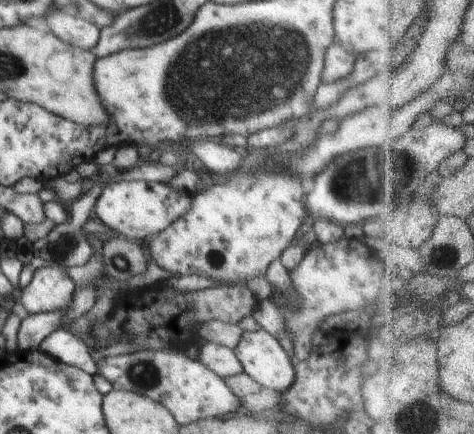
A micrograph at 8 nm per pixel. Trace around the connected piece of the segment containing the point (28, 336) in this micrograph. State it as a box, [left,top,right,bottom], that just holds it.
[17,304,71,351]

